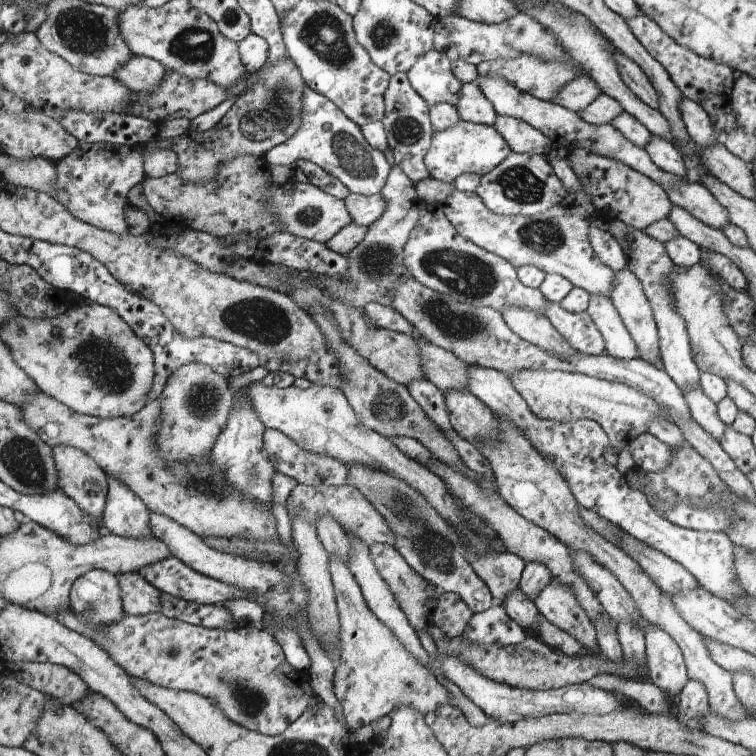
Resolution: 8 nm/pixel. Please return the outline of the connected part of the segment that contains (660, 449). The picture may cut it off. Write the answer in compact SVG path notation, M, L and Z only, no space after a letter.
M648 432L639 434L627 444L636 469L642 472L663 470L671 460L672 448Z

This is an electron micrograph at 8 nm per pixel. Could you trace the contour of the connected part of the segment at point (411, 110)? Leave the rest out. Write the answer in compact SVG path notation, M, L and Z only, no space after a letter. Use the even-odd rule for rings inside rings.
M400 72L391 76L390 88L384 98L386 102L386 117L381 121L383 123L387 137L387 146L393 154L393 166L398 166L416 183L429 177L425 156L430 149L433 127L429 118L429 105L424 98L410 85L408 76Z

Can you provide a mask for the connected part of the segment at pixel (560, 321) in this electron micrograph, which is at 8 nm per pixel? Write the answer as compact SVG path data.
M550 301L545 306L548 308L545 317L555 325L556 330L559 330L578 353L590 356L605 353L606 342L599 328L592 322L591 314L587 311L582 314L572 314L564 310L560 303Z

